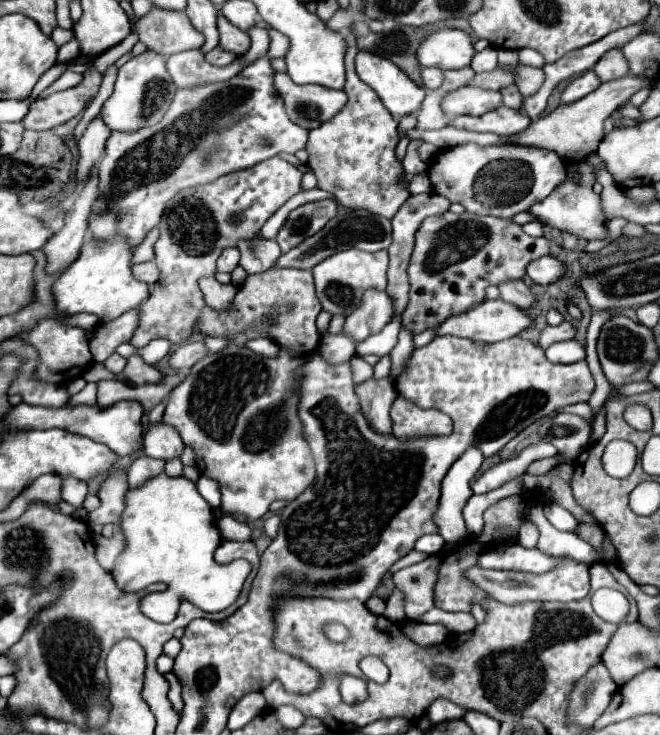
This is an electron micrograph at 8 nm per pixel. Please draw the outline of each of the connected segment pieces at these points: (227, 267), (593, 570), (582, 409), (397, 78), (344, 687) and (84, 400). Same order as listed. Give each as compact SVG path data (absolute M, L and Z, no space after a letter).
M227 247L221 257L217 259L217 271L225 271L231 273L239 263L239 251L235 247Z
M595 563L589 567L589 575L591 575L591 589L597 589L597 587L619 587L613 579L611 579L611 573L607 571L605 563Z
M587 403L569 405L569 407L563 407L563 409L559 409L558 412L575 413L575 415L581 415L581 417L585 417L585 419L591 419L591 417L593 417L593 413L591 413L591 409L589 409L589 405L587 405Z
M359 51L355 59L355 69L359 79L379 95L381 103L395 119L413 115L421 109L425 89L417 87L401 69L389 63L389 59Z
M347 673L339 679L339 691L341 691L341 697L343 697L345 703L361 701L361 699L365 699L365 695L367 695L365 681L363 681L363 679L357 679L357 677L351 677L351 675L347 675Z
M87 383L87 387L75 397L71 397L69 399L69 405L73 407L79 407L79 405L95 405L95 401L97 401L97 385L95 383Z

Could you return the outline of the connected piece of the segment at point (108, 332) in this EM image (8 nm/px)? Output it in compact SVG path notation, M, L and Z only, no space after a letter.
M127 311L119 319L113 319L109 323L101 323L93 335L91 335L91 355L93 363L105 363L109 355L115 353L115 349L121 343L127 343L137 327L137 311Z

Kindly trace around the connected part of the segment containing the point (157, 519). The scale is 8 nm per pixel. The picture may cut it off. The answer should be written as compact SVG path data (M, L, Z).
M161 473L129 489L125 493L121 531L125 549L117 557L111 573L123 591L139 591L161 581L167 583L175 599L187 599L201 611L223 611L237 599L251 569L249 561L243 559L227 565L215 563L213 553L221 543L217 519L211 507L209 523L209 503L187 477L169 477Z

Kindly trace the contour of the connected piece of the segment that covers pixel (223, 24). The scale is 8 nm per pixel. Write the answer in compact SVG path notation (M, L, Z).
M219 15L217 27L219 27L219 35L221 35L219 45L225 51L231 51L231 53L241 57L241 55L245 55L251 49L251 37L247 33L243 33L241 29L233 27L223 15Z

